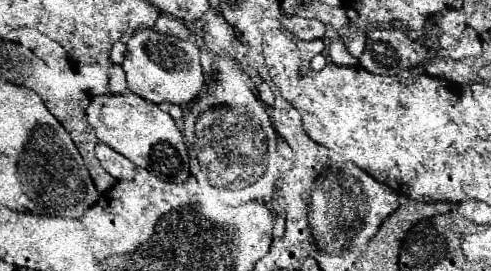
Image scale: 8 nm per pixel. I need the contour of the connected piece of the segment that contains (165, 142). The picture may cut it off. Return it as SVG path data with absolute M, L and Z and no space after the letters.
M130 90L122 94L106 92L94 96L86 108L86 118L102 142L130 158L136 166L156 174L160 180L182 182L190 176L190 154L184 142L184 134L176 126L174 118L158 104L152 104Z

